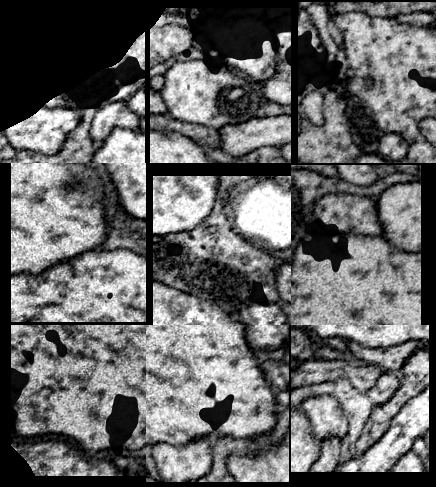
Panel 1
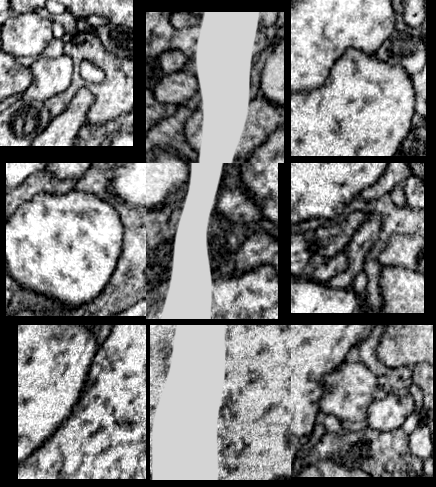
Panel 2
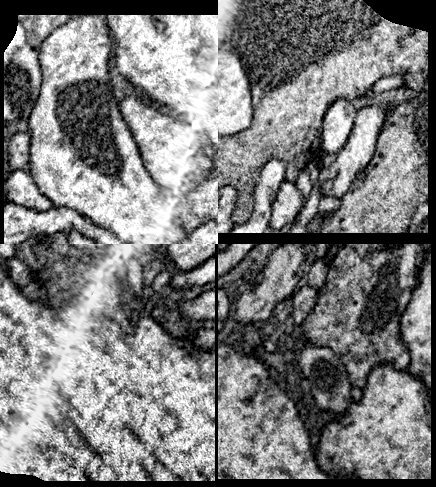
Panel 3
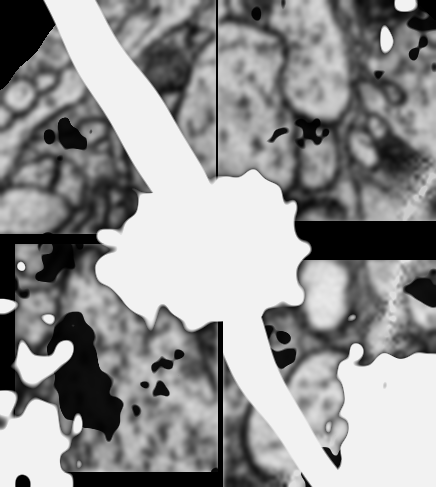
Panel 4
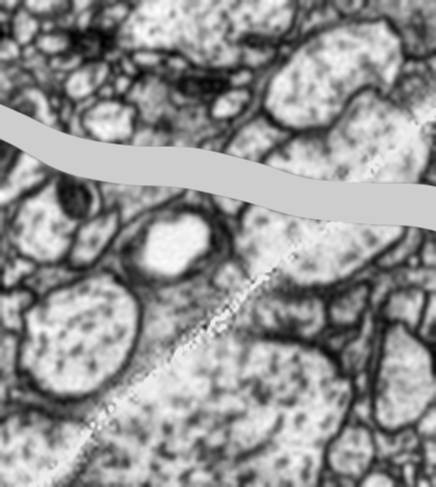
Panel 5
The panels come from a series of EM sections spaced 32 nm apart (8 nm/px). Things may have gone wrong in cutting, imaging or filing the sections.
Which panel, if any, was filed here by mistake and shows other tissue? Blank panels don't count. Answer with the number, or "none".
3

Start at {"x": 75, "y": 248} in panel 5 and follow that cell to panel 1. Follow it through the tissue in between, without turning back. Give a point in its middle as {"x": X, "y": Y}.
{"x": 238, "y": 140}

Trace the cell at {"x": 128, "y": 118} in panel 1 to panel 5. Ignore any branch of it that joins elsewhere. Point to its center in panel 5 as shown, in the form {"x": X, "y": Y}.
{"x": 11, "y": 304}

